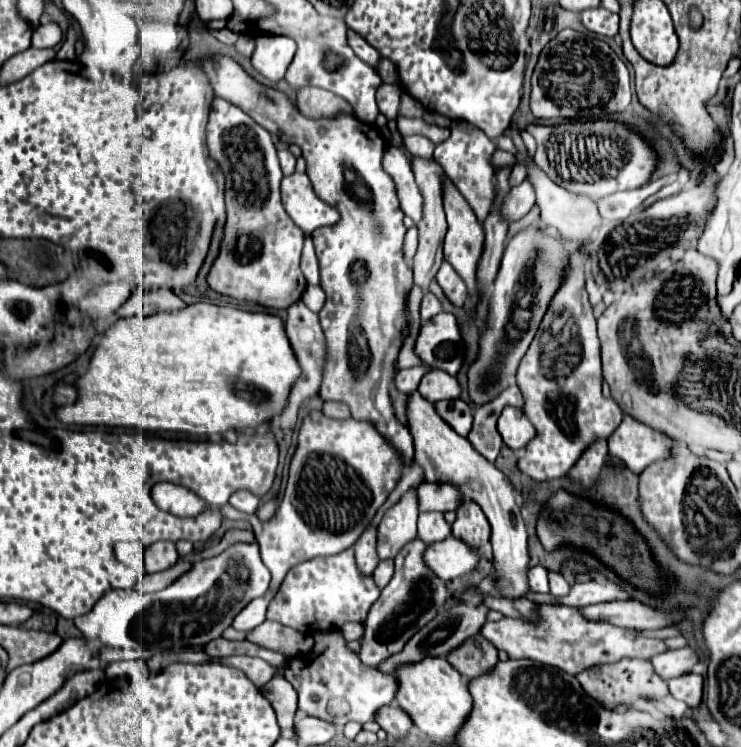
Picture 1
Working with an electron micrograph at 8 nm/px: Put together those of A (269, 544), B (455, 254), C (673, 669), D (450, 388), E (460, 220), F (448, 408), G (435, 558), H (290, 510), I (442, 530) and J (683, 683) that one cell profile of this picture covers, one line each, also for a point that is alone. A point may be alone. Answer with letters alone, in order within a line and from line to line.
A H
B E
C
D
F
G
I
J

